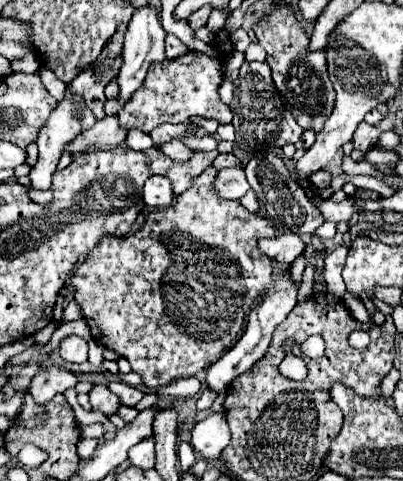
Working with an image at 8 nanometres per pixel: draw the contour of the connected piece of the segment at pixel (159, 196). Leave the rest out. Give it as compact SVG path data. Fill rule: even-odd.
M151 176L143 188L143 200L147 206L153 206L153 208L171 206L171 202L173 202L171 182L163 176Z

